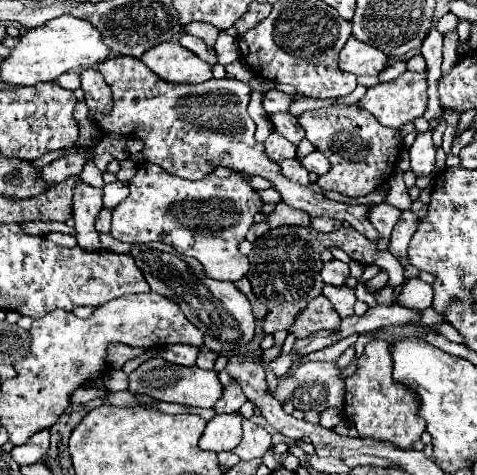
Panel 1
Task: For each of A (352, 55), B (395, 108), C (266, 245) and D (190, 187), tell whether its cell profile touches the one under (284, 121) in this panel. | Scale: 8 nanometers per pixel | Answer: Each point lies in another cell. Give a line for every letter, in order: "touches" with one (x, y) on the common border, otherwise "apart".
A: apart
B: apart
C: apart
D: apart

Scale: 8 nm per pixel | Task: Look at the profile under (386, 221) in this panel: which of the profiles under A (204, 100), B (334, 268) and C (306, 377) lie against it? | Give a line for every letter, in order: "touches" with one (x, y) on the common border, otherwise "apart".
A: touches (372, 224)
B: apart
C: apart

